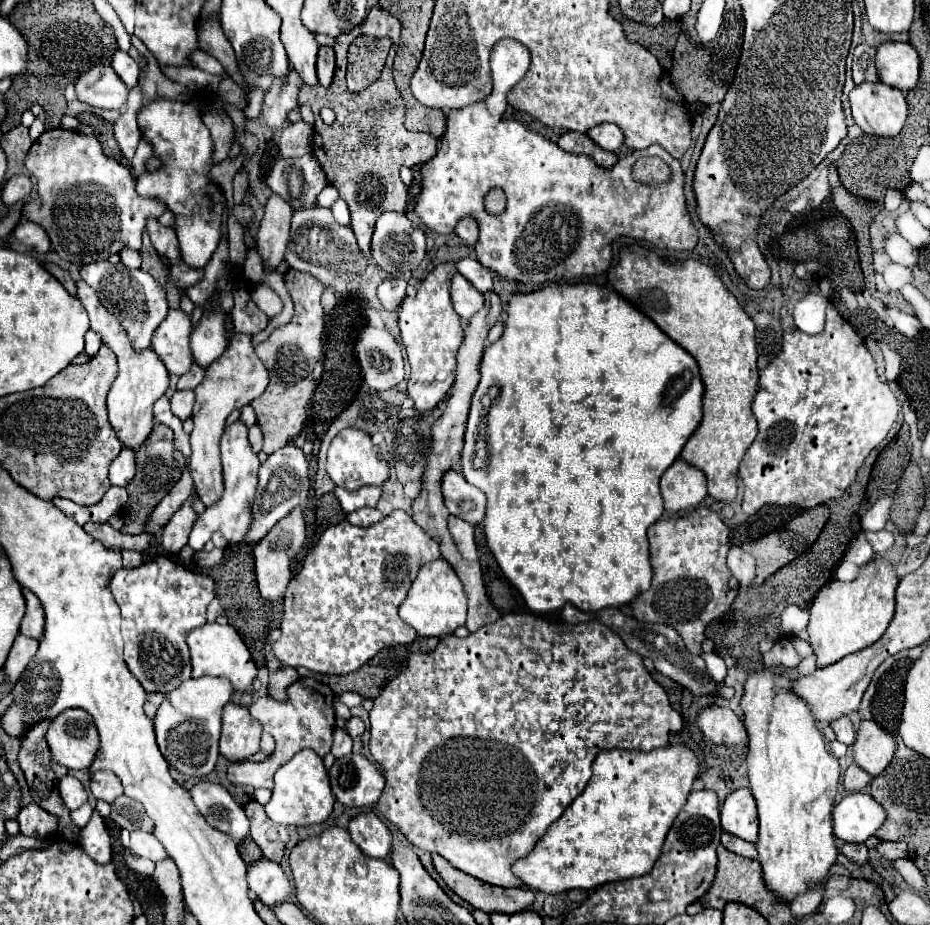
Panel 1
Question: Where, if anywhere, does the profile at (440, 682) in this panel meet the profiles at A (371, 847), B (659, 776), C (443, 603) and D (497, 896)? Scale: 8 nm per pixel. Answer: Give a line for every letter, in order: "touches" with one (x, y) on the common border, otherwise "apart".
A: touches (379, 815)
B: touches (573, 800)
C: touches (446, 635)
D: touches (474, 876)

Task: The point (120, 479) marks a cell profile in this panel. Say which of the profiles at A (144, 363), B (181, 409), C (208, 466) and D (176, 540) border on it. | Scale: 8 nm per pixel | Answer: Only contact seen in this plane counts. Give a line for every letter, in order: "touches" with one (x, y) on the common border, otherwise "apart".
A: touches (127, 447)
B: apart
C: apart
D: apart

